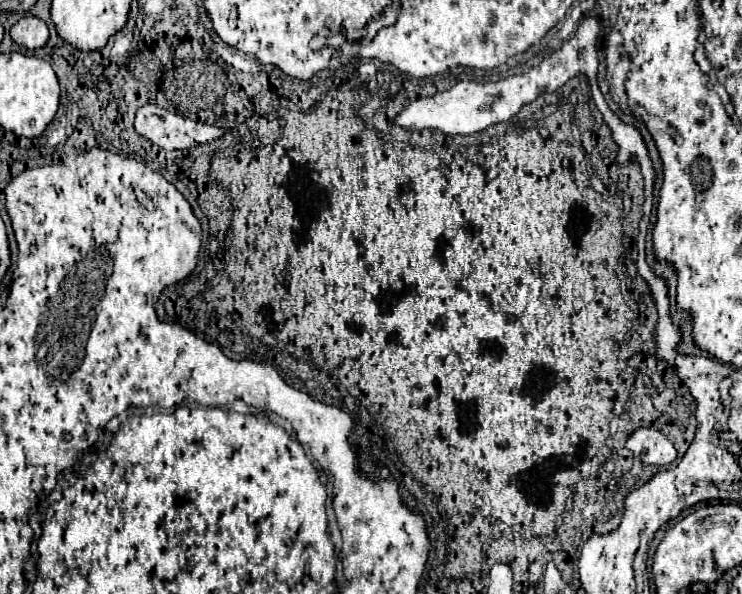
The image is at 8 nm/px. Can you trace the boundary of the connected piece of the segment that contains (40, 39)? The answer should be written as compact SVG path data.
M23 16L19 22L11 28L11 40L19 46L25 46L29 50L43 48L49 40L47 24L37 16Z

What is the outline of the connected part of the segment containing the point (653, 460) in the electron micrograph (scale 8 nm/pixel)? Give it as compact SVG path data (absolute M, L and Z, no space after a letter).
M637 428L625 442L625 448L633 452L643 464L667 466L677 458L677 452L669 438L653 428Z

